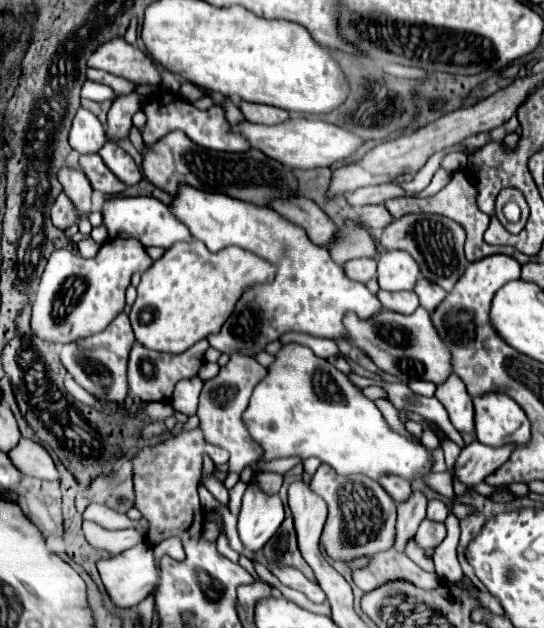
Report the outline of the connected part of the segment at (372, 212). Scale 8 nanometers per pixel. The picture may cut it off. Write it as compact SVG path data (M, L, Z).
M383 204L363 206L359 212L359 222L373 230L383 230L391 220L393 220L393 216L387 212L387 208Z

